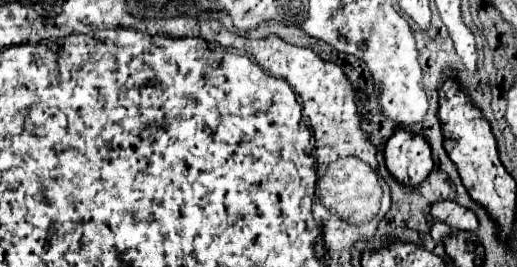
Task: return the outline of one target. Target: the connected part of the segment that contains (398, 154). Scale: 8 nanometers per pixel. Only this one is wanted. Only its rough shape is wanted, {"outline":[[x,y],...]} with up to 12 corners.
{"outline":[[398,129],[384,149],[386,167],[408,187],[432,171],[424,137]]}

